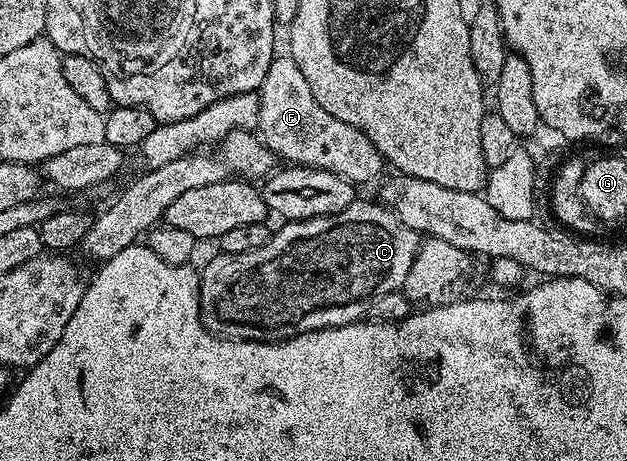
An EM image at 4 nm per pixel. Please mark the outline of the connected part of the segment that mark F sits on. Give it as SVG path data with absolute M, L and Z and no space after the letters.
M288 53L275 54L257 93L260 97L257 130L275 156L286 159L290 165L319 167L343 175L355 185L383 178L384 160L372 141L360 129L340 121L320 106L320 101L312 97L312 89L308 89L308 81L304 81L304 73L300 73L300 65Z

